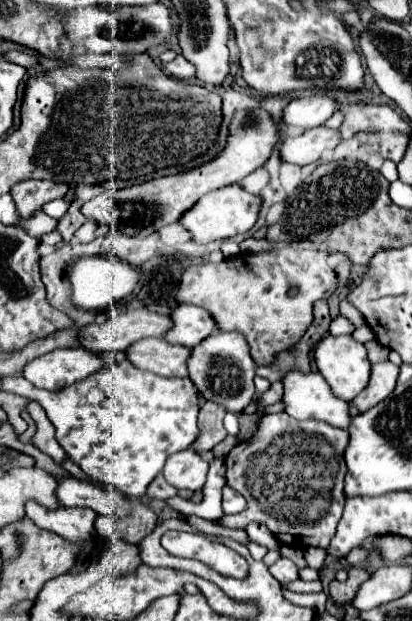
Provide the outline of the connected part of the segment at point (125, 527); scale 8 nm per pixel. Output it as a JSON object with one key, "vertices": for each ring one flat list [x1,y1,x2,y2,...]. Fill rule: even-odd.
{"vertices":[[61,477,57,493,59,493,57,497,59,497,61,505,65,505,65,507,88,507,98,515,111,515,115,519,121,539,125,539,127,543,133,543,133,545,139,543,143,537,147,537,147,533,153,533,153,529,157,527,157,515,151,507,147,507,143,503,131,503,116,490,104,490,87,481,75,479,75,477]]}

